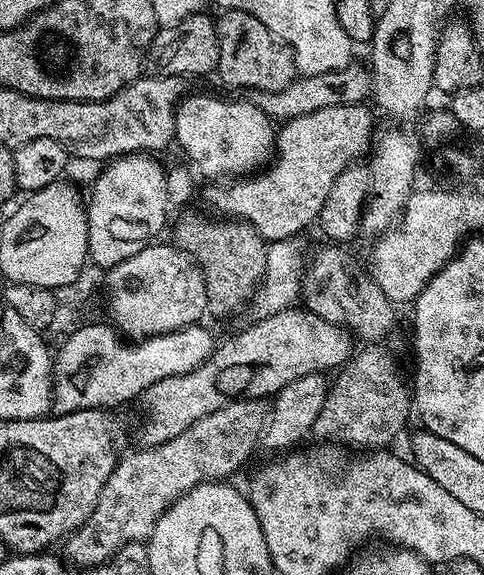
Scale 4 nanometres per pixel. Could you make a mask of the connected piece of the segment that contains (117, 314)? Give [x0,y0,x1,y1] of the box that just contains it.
[107,244,210,340]

